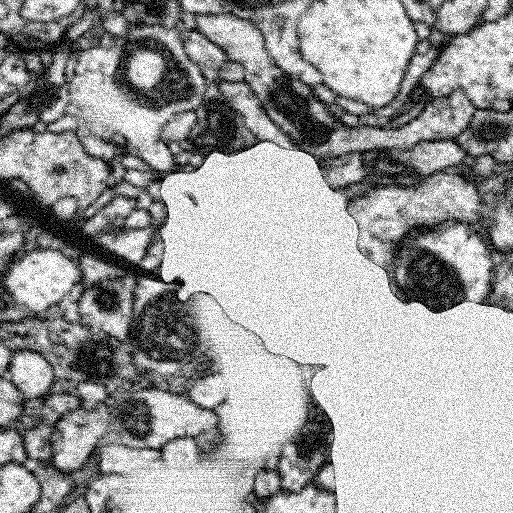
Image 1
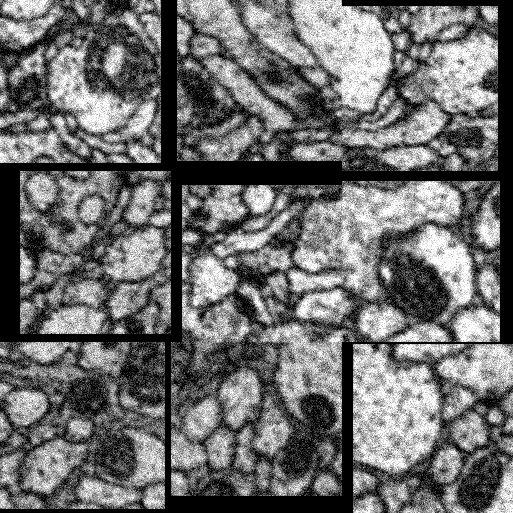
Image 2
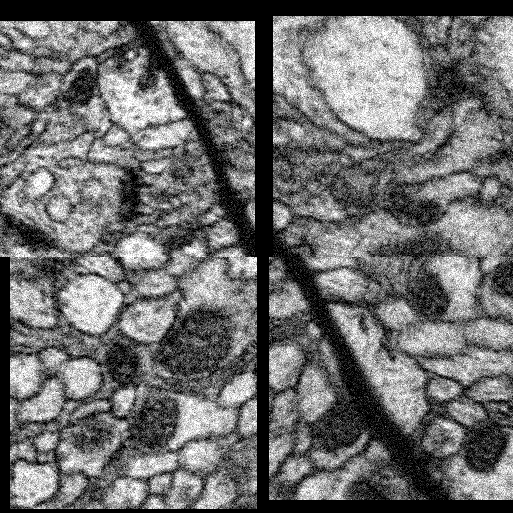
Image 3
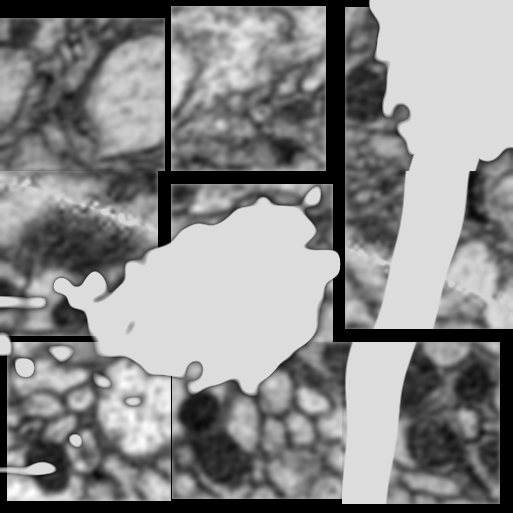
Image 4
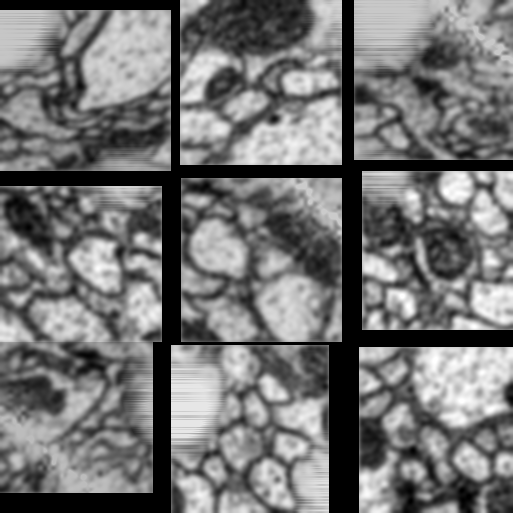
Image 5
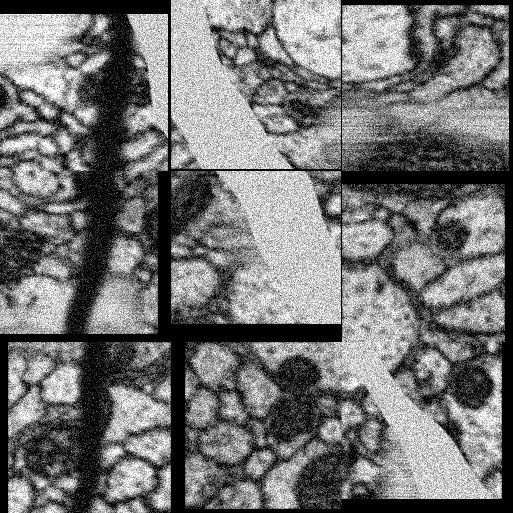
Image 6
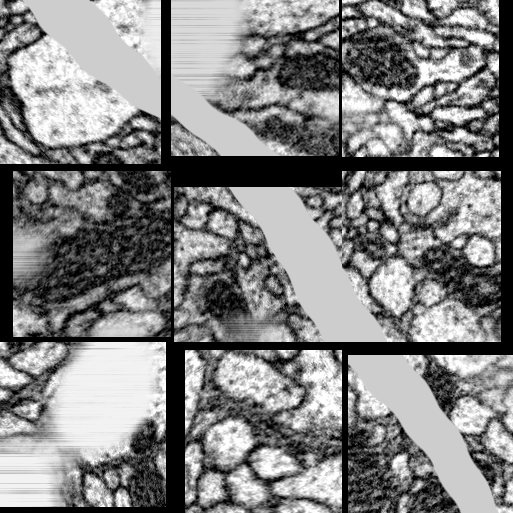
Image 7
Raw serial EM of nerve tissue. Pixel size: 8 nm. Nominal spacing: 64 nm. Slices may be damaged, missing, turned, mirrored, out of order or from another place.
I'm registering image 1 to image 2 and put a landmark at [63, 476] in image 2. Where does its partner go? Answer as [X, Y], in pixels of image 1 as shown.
[90, 450]

